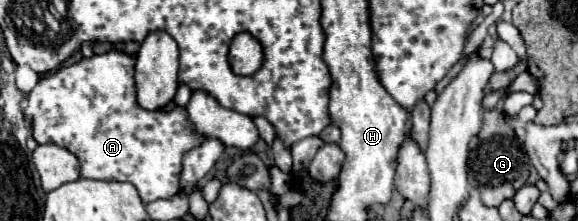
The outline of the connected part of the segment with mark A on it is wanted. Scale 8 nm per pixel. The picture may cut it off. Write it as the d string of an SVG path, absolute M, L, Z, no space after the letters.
M114 48L106 54L94 54L72 66L58 68L54 74L42 76L36 88L28 94L24 116L30 120L32 136L38 144L58 144L80 160L82 178L130 182L136 186L142 202L148 204L160 198L174 198L178 194L182 156L194 146L200 146L206 136L194 130L188 120L188 112L180 106L174 106L174 110L142 108L136 100L134 64L134 56Z

